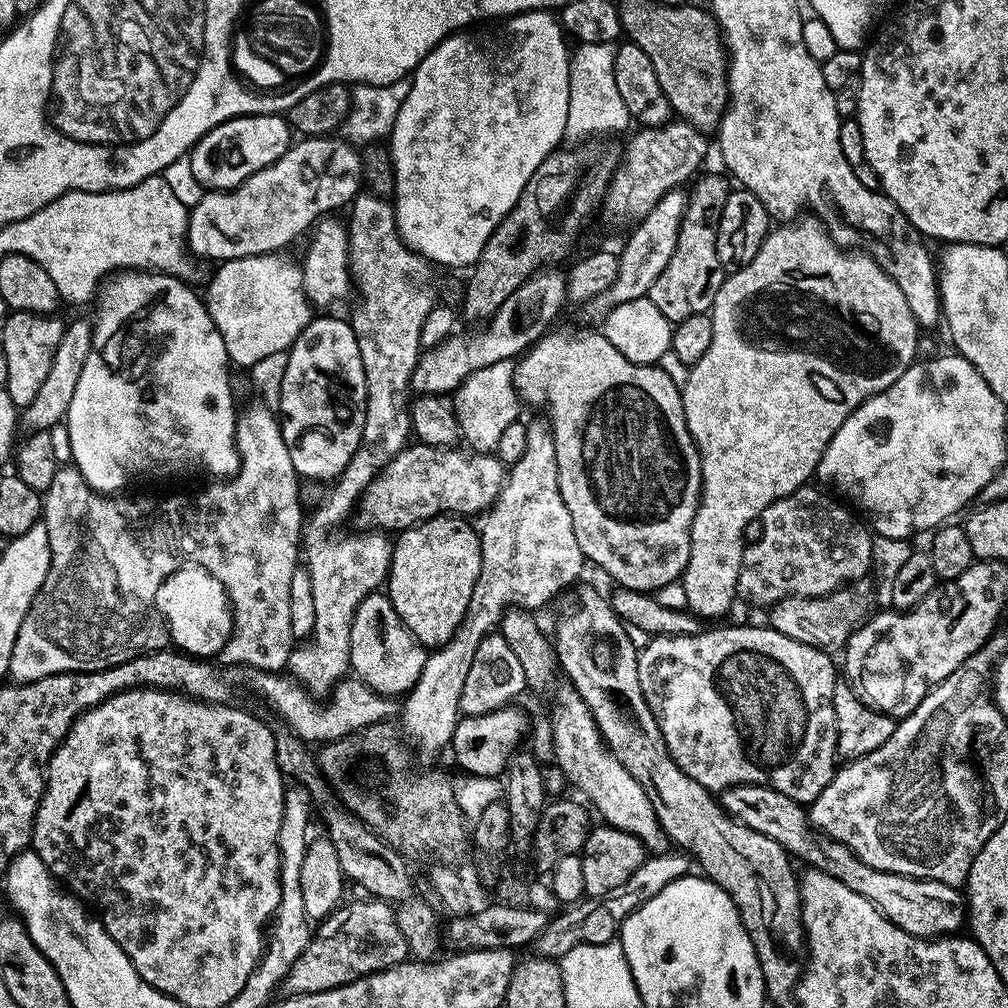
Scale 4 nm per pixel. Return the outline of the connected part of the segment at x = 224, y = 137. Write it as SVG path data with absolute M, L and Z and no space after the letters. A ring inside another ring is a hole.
M280 114L239 116L227 120L205 134L191 149L194 177L204 190L237 188L243 180L282 158L293 140L294 133L287 119Z

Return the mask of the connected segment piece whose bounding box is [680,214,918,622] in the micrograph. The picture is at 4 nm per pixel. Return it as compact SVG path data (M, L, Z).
M811 214L771 229L762 246L758 246L758 254L754 254L752 261L746 262L746 266L736 272L725 275L712 303L710 315L714 322L714 339L706 349L706 354L702 354L702 358L698 358L698 362L691 365L689 378L680 394L686 414L686 426L700 455L700 505L694 514L690 530L690 558L682 577L682 585L686 594L687 611L704 622L719 621L716 619L726 615L731 610L732 603L737 603L736 587L740 562L746 547L744 531L748 523L759 520L760 515L778 498L786 498L794 490L805 487L811 481L808 479L816 476L816 467L820 464L822 454L842 422L846 422L849 414L860 404L865 404L871 396L885 392L890 385L898 382L898 378L906 374L906 370L912 367L918 356L918 325L914 314L910 314L910 305L906 303L902 290L898 290L898 282L894 282L894 278L890 278L890 274L886 274L871 256L865 256L859 250L845 250L835 244L824 225Z

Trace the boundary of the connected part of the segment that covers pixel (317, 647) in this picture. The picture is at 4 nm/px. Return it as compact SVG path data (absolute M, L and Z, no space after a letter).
M361 190L352 199L347 212L348 268L352 271L355 291L360 291L360 305L357 306L356 313L350 316L350 323L358 338L358 350L362 354L362 366L366 370L368 397L362 442L354 458L350 458L344 475L329 487L333 488L329 490L328 497L317 506L313 516L311 513L307 517L302 533L302 564L310 574L310 586L314 594L314 630L311 637L301 643L304 644L301 648L300 645L293 647L287 671L312 694L331 692L336 683L349 675L350 626L356 607L388 579L388 567L392 565L393 541L387 540L384 537L387 535L380 530L340 532L340 527L347 520L349 523L365 486L410 443L410 412L406 407L406 400L404 404L404 391L409 391L416 363L420 361L422 322L426 322L426 314L430 314L430 310L438 304L431 284L433 265L404 241L396 225L395 207L385 197Z

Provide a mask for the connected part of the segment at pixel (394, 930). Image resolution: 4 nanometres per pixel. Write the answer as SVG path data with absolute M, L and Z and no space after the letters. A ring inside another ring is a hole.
M363 899L345 903L319 921L306 950L298 954L298 962L294 962L290 974L286 974L282 988L288 996L334 990L334 986L346 986L346 982L354 982L366 974L386 970L409 959L408 943L396 921L396 908L387 900Z

